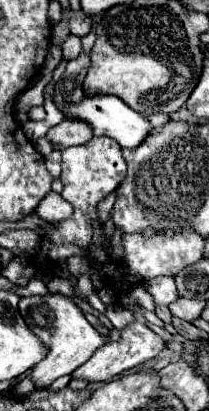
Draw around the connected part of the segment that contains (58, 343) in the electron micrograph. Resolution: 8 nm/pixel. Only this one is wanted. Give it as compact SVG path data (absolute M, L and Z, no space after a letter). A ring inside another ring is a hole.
M48 292L44 296L22 298L20 314L24 316L24 322L28 324L28 328L48 346L48 356L40 364L36 364L30 374L36 388L48 388L48 384L52 384L52 380L56 380L64 374L72 374L104 344L102 336L96 332L94 326L90 326L84 312L80 310L80 306L64 294Z

